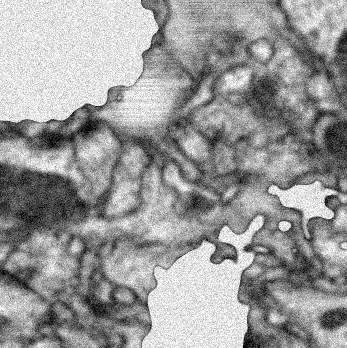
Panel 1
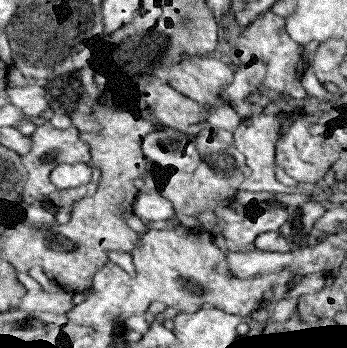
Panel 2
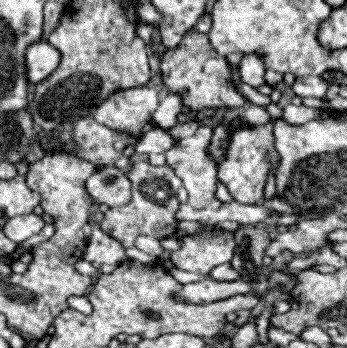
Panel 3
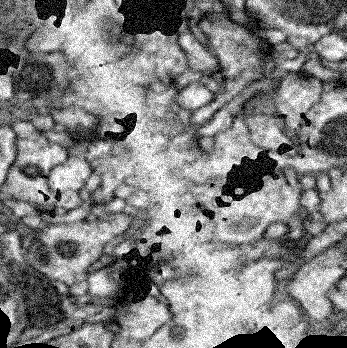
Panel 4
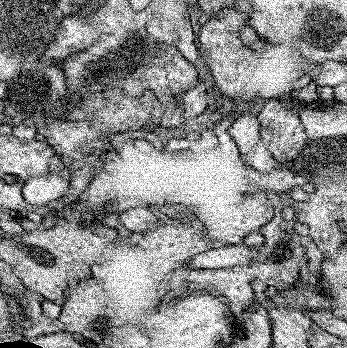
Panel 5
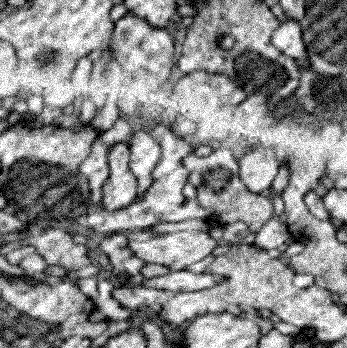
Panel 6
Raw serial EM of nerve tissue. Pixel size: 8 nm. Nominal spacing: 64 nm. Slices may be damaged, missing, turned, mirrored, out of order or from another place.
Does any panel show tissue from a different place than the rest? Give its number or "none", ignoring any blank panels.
none

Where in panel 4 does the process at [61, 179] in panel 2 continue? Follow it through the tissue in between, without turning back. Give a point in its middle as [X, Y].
[75, 172]

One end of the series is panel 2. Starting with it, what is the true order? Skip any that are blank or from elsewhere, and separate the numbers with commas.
2, 3, 6, 5, 1, 4

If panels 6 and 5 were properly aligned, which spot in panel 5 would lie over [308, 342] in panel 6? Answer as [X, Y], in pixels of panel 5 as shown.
[104, 343]

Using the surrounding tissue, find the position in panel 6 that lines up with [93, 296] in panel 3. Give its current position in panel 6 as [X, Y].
[288, 278]

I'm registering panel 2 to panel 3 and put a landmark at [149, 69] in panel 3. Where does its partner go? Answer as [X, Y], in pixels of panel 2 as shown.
[217, 39]

